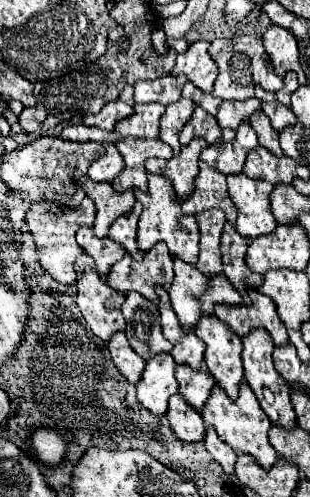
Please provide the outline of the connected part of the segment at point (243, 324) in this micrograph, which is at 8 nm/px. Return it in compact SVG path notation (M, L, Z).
M247 290L247 296L251 298L251 304L241 304L241 306L229 306L229 304L217 304L215 306L215 314L217 318L221 318L223 322L229 324L229 328L235 334L245 336L251 328L263 326L269 330L273 342L277 346L285 344L289 338L285 334L285 326L273 306L271 298L265 298L261 292L257 290Z

